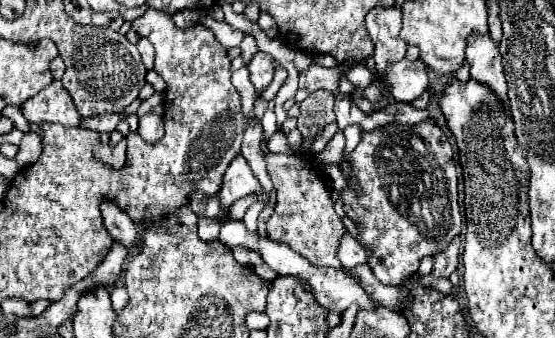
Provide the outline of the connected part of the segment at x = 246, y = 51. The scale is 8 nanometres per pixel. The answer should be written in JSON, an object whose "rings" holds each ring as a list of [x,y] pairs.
{"rings":[[[249,34],[243,38],[243,42],[239,44],[239,48],[241,48],[241,56],[243,56],[245,64],[249,64],[251,58],[259,52],[259,48],[257,48],[257,44],[255,44],[255,38],[249,36]]]}

